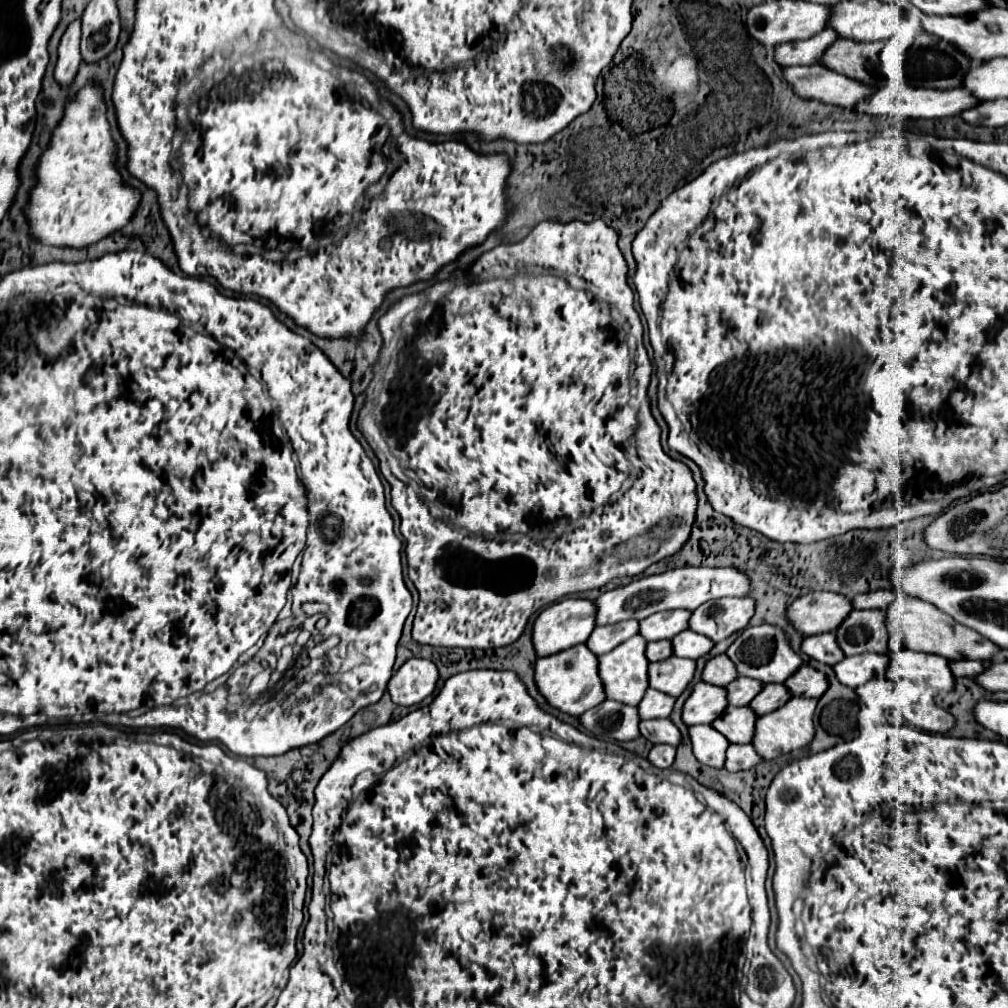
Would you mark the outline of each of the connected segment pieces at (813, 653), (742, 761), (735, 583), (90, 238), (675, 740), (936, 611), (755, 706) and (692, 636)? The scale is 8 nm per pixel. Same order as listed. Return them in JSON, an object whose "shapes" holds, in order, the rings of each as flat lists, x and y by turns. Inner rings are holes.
{"shapes":[[[835,632,819,633,819,635,811,635,803,639,803,653,807,653,809,657,827,663,827,665,837,665,845,655,841,653,841,647,837,643,837,635]],[[753,743,729,745,725,769,727,769,727,771,743,771,743,769,751,769,751,767,757,765,759,761,761,761,761,755,755,751]],[[729,565,729,567,681,567,665,573,649,575,631,581,625,587,617,587,605,591,597,599,597,625,613,625,627,619,645,619,653,613,667,609,697,609,699,605,719,599,719,597,747,597,751,593,751,579,745,571],[723,593,747,593,747,595,723,595]],[[87,81,73,99,65,101,63,117,51,131,49,145,39,159,37,184,23,211,29,233,41,245,85,249,121,231,135,217,141,191,127,185,117,171,117,143,111,137,99,81]],[[649,719,639,725,641,735,651,743,667,743,677,747,681,743,681,733,671,719]],[[897,599,893,605,889,605,887,625,891,627,891,647,893,649,909,647,913,651,943,655,949,661,959,661,959,659,989,661,997,651,1001,651,993,641,987,641,987,637,983,637,981,633,957,623,945,611,941,613,941,609,935,607,933,603,927,603,921,599,911,599,911,601]],[[769,683,763,685,763,691,749,705,757,715,765,715,783,707,789,699,791,699,789,689,783,683]],[[691,629,673,637,671,643,673,643,673,653,677,653,677,657,687,657,687,659,699,659,707,655,715,645,709,637,703,637,701,633,695,633]]]}

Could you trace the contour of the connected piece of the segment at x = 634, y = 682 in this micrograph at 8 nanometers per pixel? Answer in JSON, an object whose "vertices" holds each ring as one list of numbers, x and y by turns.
{"vertices":[[635,635,611,653,599,657,599,673,607,699,639,705,649,687,649,659,645,647,647,641]]}

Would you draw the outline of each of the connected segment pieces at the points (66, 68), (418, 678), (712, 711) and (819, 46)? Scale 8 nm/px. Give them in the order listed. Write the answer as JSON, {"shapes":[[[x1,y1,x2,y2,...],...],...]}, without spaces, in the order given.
{"shapes":[[[77,17,73,23,69,23,59,43,59,61,55,65,55,79,61,85,71,83,79,69,79,63,81,63,79,43,81,43,81,21]],[[411,657,389,679,389,693,395,705,413,707,429,697,439,679,439,671,433,661]],[[699,681,693,687,693,693,683,707,683,721,687,725,713,723,717,717,721,717,727,705,729,705,727,691,723,687,715,687,715,685,707,685,705,681]],[[825,27,821,33,809,37,809,39,799,39,791,43,777,45,773,51,773,59,783,65,813,65,821,59,821,55,839,39,839,33,831,27]]]}

